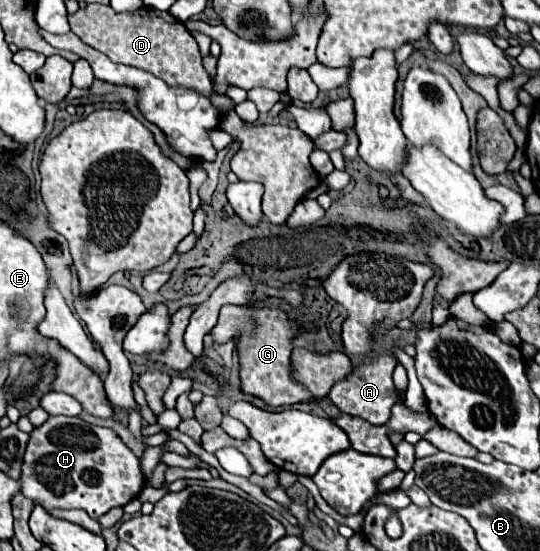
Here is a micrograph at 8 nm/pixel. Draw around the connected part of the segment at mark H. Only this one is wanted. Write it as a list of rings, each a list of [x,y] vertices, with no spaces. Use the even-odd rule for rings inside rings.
[[[49,417],[39,429],[31,431],[31,439],[27,443],[27,451],[23,457],[21,469],[21,493],[31,501],[39,503],[47,511],[51,509],[83,509],[93,519],[107,513],[113,507],[123,507],[127,501],[137,497],[143,489],[145,477],[139,467],[139,459],[133,451],[119,439],[113,429],[97,427],[81,417]]]

